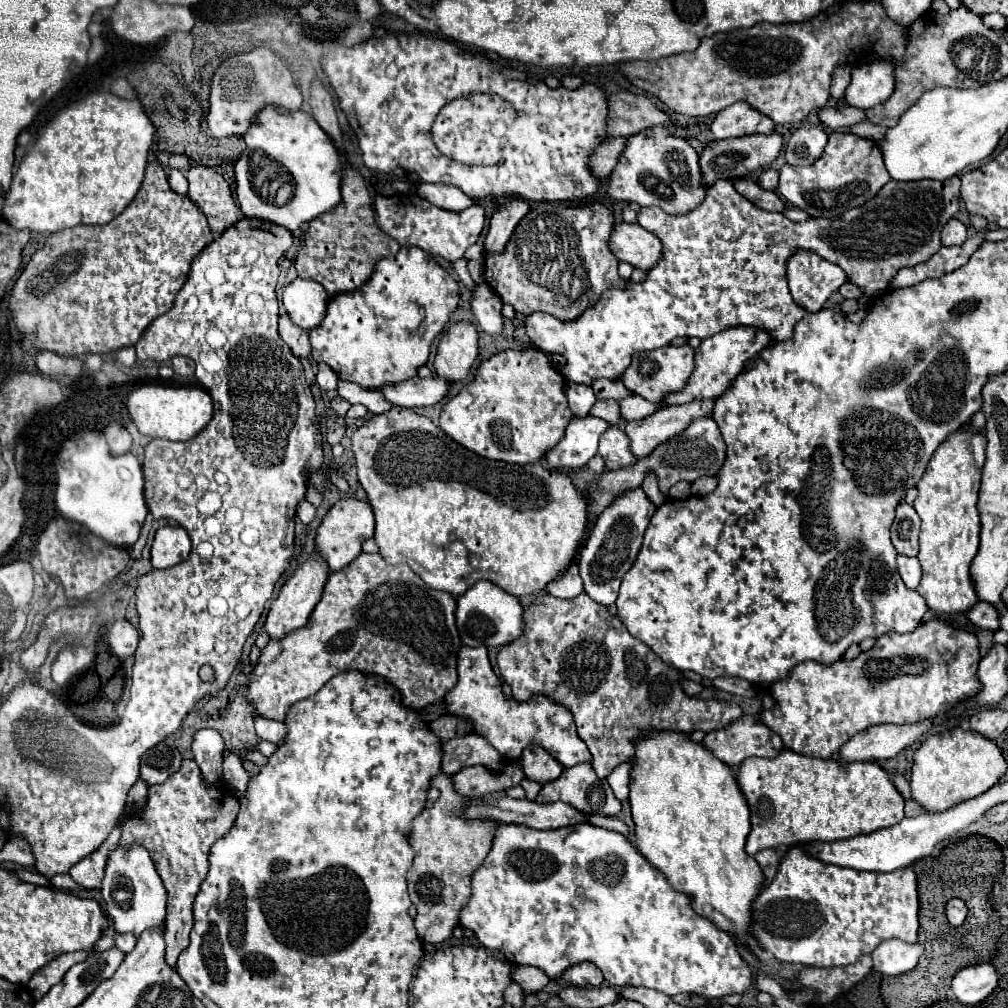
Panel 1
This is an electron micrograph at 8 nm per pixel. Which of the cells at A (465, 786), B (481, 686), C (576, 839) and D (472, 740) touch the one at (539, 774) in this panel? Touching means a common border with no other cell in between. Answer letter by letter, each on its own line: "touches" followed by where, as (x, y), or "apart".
A: touches (522, 768)
B: touches (546, 752)
C: apart
D: apart

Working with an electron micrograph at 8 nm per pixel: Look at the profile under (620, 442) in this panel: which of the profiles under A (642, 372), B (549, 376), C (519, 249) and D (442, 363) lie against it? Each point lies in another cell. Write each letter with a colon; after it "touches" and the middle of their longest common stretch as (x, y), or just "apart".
A: apart
B: apart
C: apart
D: apart

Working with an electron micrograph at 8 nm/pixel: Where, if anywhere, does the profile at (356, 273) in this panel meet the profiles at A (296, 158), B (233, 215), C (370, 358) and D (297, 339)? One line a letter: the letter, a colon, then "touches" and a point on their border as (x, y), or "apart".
A: touches (337, 204)
B: apart
C: touches (370, 277)
D: apart

